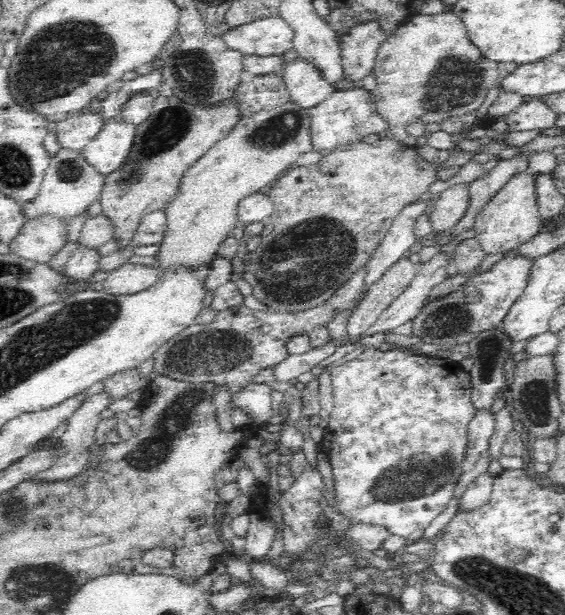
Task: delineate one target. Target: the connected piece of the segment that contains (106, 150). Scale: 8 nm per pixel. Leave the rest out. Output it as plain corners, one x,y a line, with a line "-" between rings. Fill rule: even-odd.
110,120
98,136
80,153
85,161
100,171
104,177
115,173
128,161
134,148
137,126
134,123

